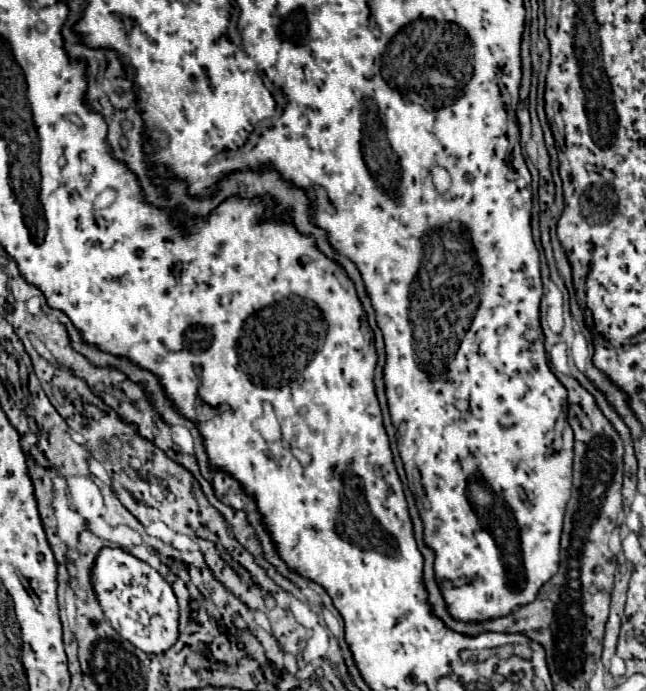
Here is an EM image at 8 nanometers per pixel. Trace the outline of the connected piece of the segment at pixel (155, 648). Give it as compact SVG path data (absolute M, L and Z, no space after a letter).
M103 548L95 562L93 586L111 626L147 654L167 652L179 638L179 604L169 582L149 564L121 548Z

